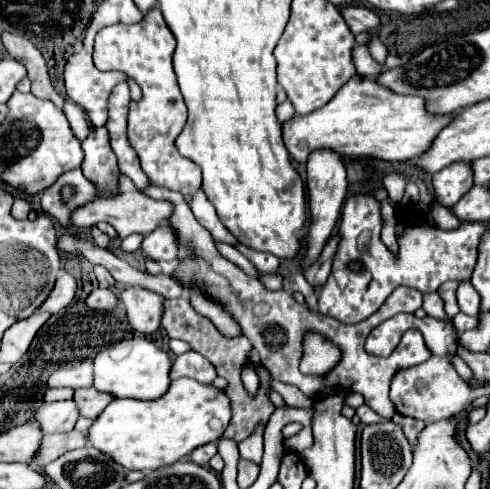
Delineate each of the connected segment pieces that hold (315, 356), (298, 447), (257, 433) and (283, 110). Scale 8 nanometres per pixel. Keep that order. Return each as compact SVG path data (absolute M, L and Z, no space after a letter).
M307 333L303 345L305 345L305 355L301 359L303 373L325 375L341 359L341 351L331 341L327 341L325 337L321 337L317 333Z
M305 427L305 429L303 429L301 433L297 433L295 437L289 437L289 439L285 441L285 447L287 447L287 449L291 449L291 451L301 453L303 449L311 447L311 443L313 443L313 437L311 437L311 427Z
M259 423L255 427L255 431L247 439L243 439L239 443L239 451L241 451L243 459L251 459L251 461L261 463L261 455L263 455L263 431L265 431L265 425Z
M285 101L281 104L278 104L276 107L276 117L281 124L291 119L294 114L295 110L290 101Z

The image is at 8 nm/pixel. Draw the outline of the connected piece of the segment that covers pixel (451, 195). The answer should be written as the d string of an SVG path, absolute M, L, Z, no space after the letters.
M451 163L443 171L433 175L433 187L437 201L445 207L453 207L463 193L473 187L471 163Z

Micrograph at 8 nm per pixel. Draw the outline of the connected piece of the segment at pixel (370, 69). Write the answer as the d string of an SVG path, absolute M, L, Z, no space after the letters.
M357 45L353 49L353 61L355 61L355 67L357 67L357 73L363 75L363 77L369 77L369 79L375 79L379 73L381 73L381 65L369 55L369 49L363 47L363 45Z

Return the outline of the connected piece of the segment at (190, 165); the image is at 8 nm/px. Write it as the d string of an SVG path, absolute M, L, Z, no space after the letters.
M153 7L139 23L109 25L101 29L95 39L93 61L99 70L115 69L127 73L143 89L143 99L129 105L127 135L151 183L181 191L183 195L193 195L201 187L201 171L191 159L179 155L175 147L175 139L183 131L183 125L187 121L187 107L175 79L173 51L175 37L171 35L171 29L167 27L161 11Z

